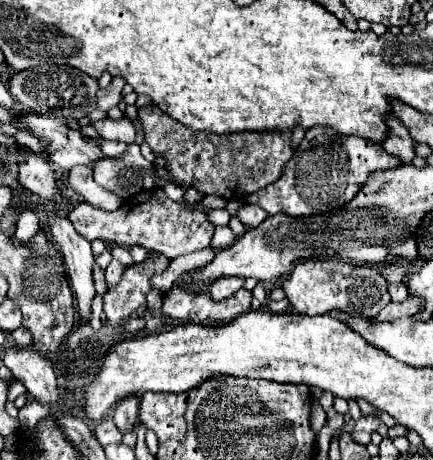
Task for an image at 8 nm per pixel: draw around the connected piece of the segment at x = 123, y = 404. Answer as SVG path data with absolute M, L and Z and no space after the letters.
M119 400L113 408L113 420L121 432L129 432L135 428L139 416L139 400Z

